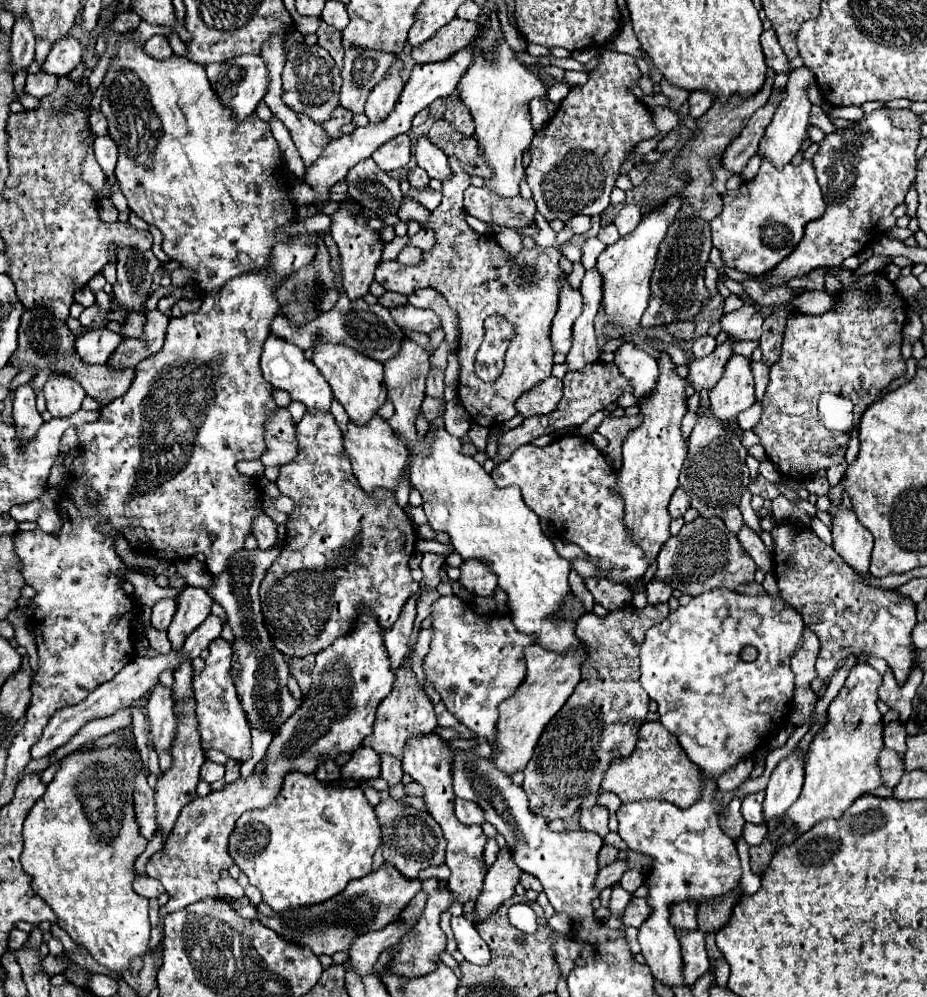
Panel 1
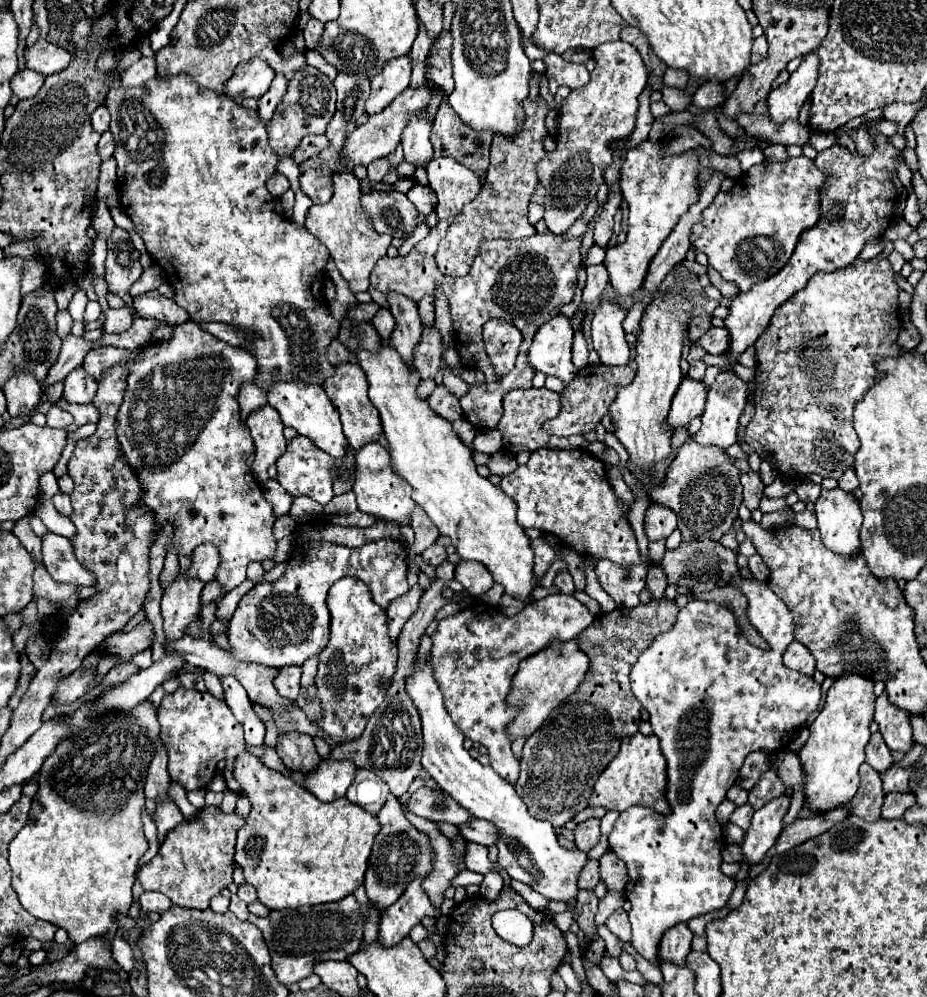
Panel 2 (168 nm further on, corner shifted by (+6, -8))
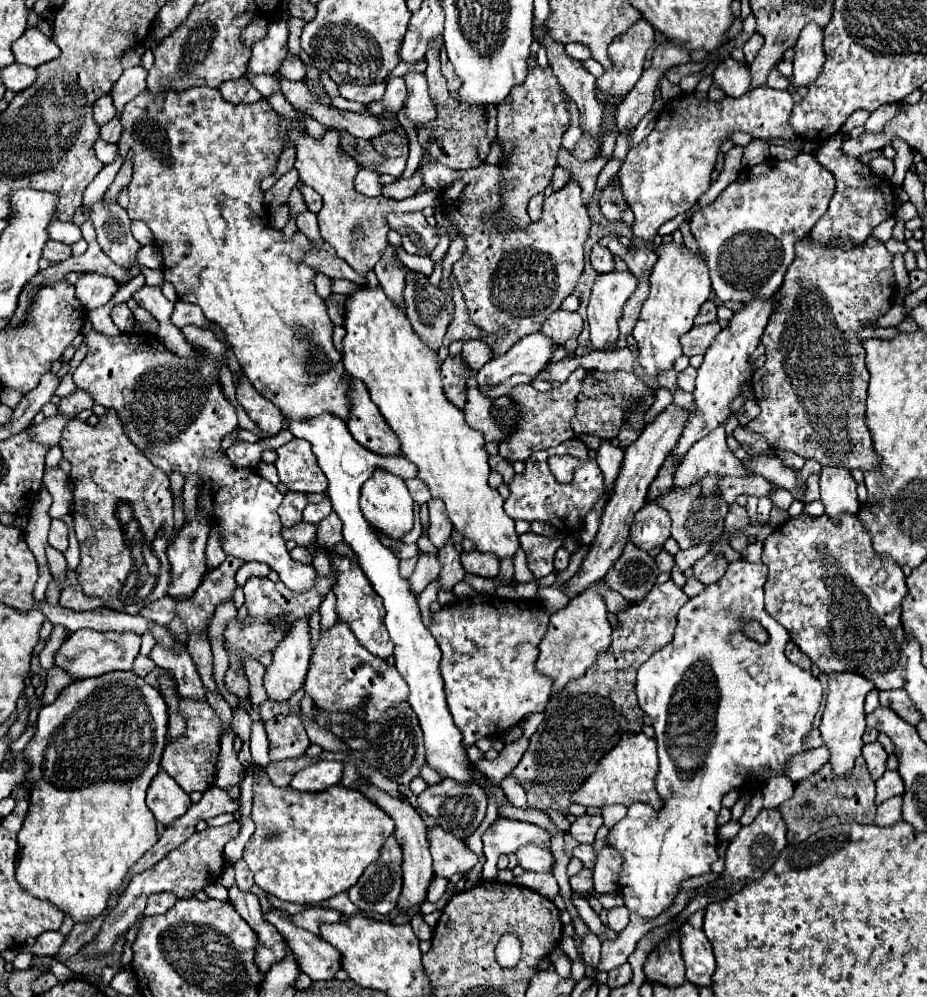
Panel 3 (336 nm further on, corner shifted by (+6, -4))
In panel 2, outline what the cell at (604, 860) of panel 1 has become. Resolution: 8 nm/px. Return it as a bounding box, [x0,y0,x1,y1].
[580,860,600,888]

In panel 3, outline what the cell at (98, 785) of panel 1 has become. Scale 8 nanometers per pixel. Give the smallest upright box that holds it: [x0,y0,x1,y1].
[16,670,168,922]

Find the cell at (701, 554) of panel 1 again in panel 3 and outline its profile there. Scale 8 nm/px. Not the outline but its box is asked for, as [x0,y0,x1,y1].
[694,552,728,584]

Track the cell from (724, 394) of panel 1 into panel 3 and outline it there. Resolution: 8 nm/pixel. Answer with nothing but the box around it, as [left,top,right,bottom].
[672,424,746,490]

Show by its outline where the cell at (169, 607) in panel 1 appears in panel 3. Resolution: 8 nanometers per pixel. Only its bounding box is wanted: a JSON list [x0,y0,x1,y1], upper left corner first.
[54,630,140,680]

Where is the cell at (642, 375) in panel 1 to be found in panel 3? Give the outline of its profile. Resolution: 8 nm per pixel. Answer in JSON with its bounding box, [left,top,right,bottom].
[588,272,636,350]

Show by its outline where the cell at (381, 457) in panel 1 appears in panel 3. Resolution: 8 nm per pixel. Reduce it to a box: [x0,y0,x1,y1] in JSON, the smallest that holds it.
[360,472,414,540]

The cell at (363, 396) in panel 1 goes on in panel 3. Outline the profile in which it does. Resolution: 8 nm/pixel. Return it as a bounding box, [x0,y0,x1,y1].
[348,378,400,456]

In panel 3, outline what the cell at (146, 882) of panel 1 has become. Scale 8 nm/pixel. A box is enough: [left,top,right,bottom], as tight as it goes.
[144,892,176,916]

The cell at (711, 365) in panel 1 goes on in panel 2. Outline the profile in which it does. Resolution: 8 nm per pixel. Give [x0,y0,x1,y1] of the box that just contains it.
[670,378,708,428]

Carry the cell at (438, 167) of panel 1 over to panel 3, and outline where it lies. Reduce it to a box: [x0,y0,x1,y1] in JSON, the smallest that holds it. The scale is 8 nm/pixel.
[404,72,436,128]

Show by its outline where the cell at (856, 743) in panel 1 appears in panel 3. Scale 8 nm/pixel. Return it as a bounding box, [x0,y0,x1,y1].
[820,672,874,776]

